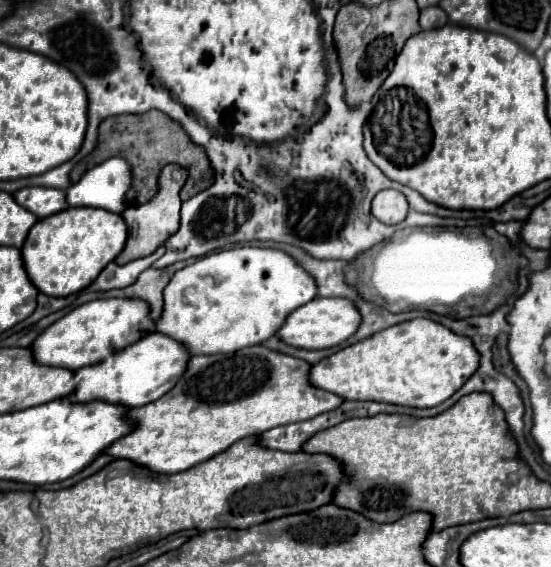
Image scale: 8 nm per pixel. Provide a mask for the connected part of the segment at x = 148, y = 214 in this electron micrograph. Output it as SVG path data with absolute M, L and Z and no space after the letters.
M176 164L164 166L160 172L160 180L158 180L160 188L158 188L156 196L142 206L132 206L132 208L124 210L122 218L128 226L128 240L126 240L124 250L116 256L116 260L114 260L116 264L126 264L136 258L148 256L158 246L162 246L172 234L176 234L176 230L180 228L180 196L178 194L182 190L186 178L188 178L188 172L182 166L176 166Z

